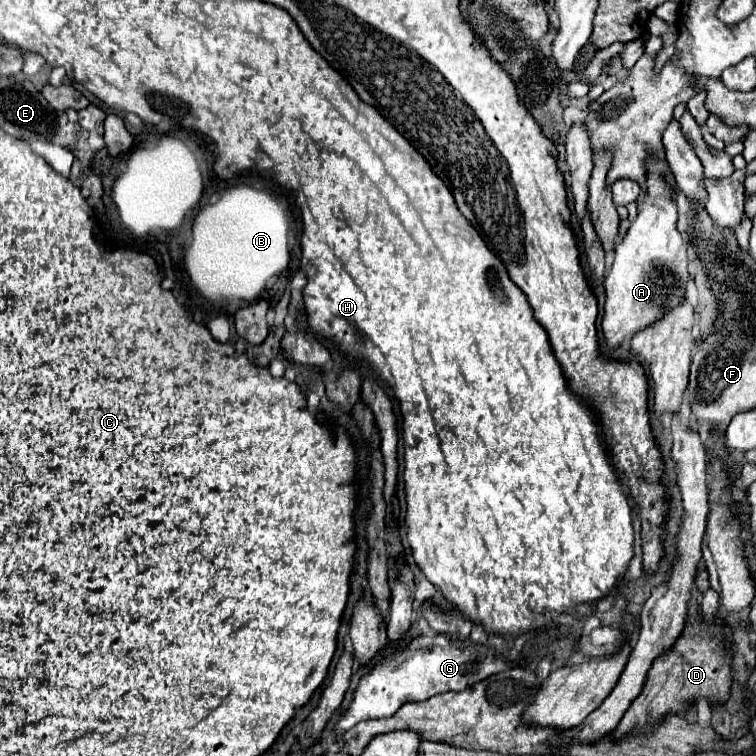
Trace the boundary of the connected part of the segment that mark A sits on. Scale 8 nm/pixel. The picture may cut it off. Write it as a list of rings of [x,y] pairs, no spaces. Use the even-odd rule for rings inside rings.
[[[648,159],[648,193],[640,199],[640,213],[630,225],[626,237],[616,247],[616,257],[610,275],[606,277],[606,305],[604,305],[604,317],[602,317],[602,333],[608,347],[618,347],[626,335],[634,335],[640,329],[648,327],[656,319],[662,317],[664,311],[674,307],[676,303],[682,303],[684,287],[688,281],[688,257],[686,257],[686,241],[676,229],[676,205],[672,203],[674,189],[668,189],[664,183],[664,171],[668,169],[666,161],[660,159]]]

